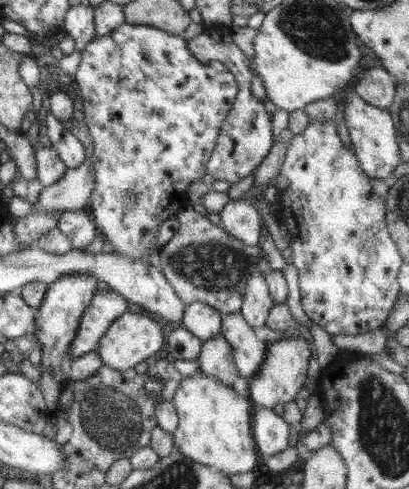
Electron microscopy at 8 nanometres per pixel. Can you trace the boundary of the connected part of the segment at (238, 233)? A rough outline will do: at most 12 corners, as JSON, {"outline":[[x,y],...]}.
{"outline":[[229,200],[218,213],[221,227],[244,245],[260,246],[258,210]]}

